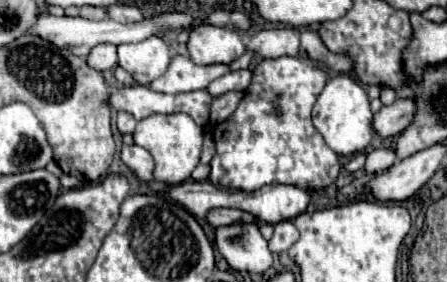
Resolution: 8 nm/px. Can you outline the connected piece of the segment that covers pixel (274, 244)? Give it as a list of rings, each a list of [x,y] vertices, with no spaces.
[[[291,220],[279,222],[279,224],[275,224],[275,234],[269,240],[269,250],[275,254],[285,252],[297,242],[297,238],[299,238],[299,230],[293,226]]]

